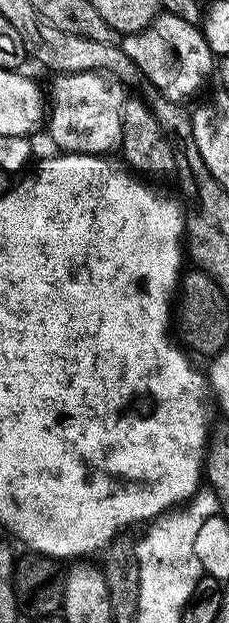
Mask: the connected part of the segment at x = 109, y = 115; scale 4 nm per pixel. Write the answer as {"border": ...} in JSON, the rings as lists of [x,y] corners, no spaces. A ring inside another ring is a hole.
{"border":[[[76,71],[58,73],[54,84],[48,87],[48,129],[50,139],[62,153],[114,153],[122,141],[122,107],[127,101],[123,80],[100,71]]]}

